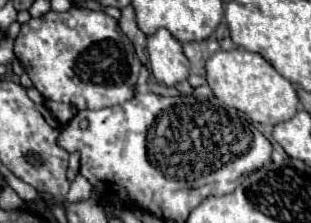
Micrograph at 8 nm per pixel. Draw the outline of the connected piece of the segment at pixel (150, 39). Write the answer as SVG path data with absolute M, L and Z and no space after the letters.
M159 28L155 34L147 36L147 54L151 64L151 74L167 84L175 86L177 82L187 80L189 62L183 54L181 42L165 28Z

